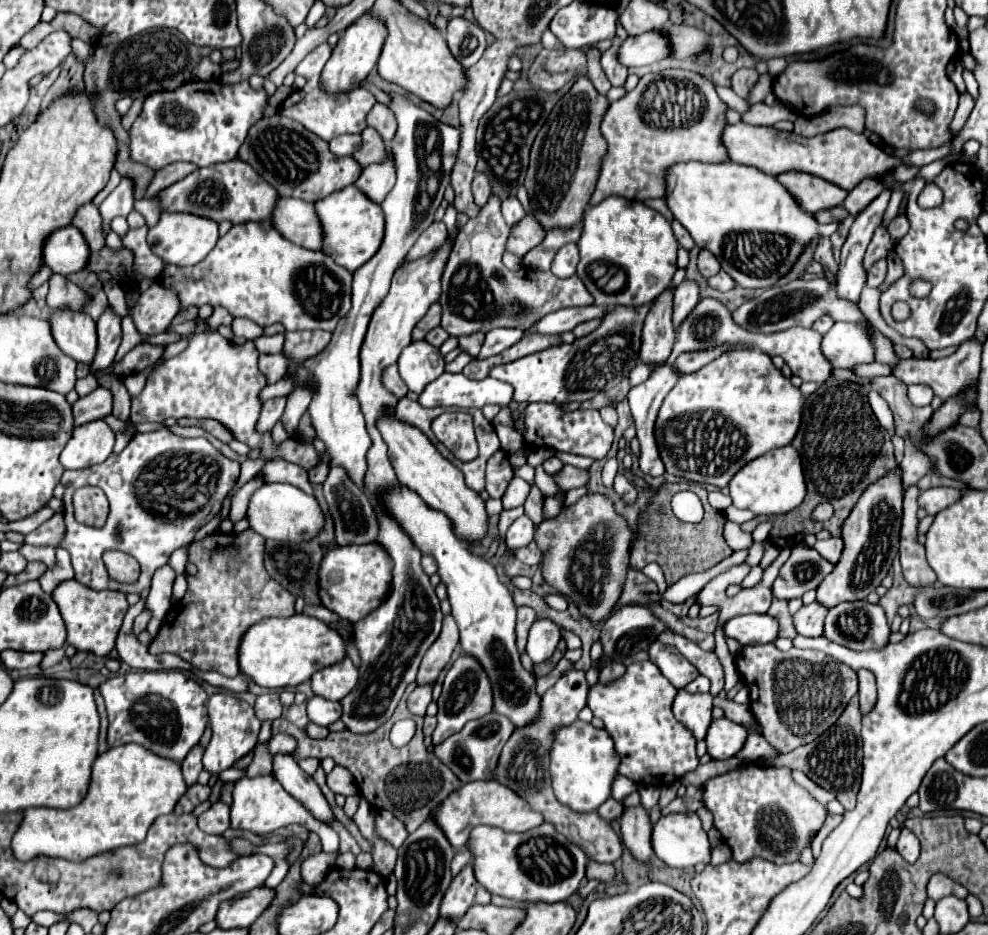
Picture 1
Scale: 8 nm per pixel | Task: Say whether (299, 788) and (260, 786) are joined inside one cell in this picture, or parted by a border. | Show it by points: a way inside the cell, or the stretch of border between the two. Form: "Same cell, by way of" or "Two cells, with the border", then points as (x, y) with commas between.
Two cells, with the border (273, 775), (284, 787), (284, 790), (289, 792), (297, 801), (300, 801), (301, 805), (304, 805), (304, 808), (317, 821), (328, 825)

